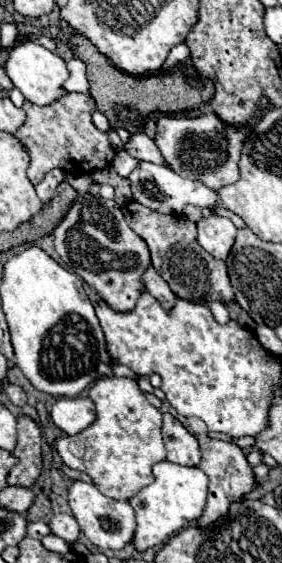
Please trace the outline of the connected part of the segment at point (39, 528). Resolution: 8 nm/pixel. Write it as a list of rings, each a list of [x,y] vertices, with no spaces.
[[[35,522],[35,524],[27,524],[27,534],[31,538],[43,538],[43,536],[47,536],[51,532],[49,532],[49,526],[45,522]]]

